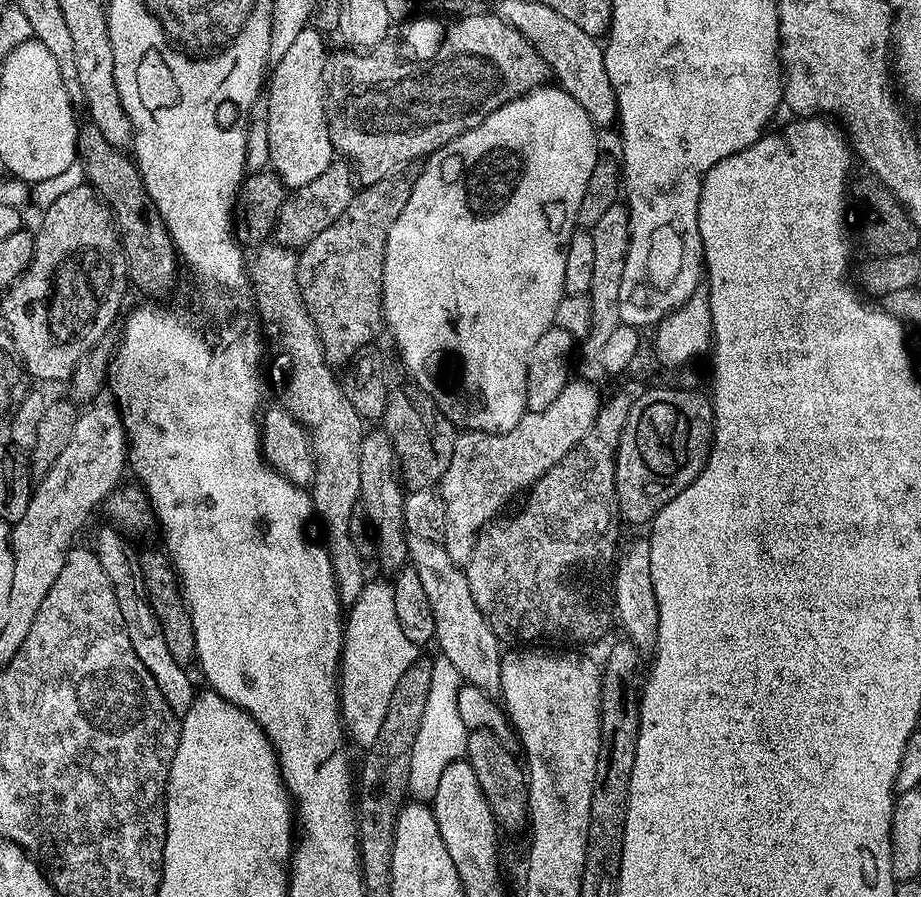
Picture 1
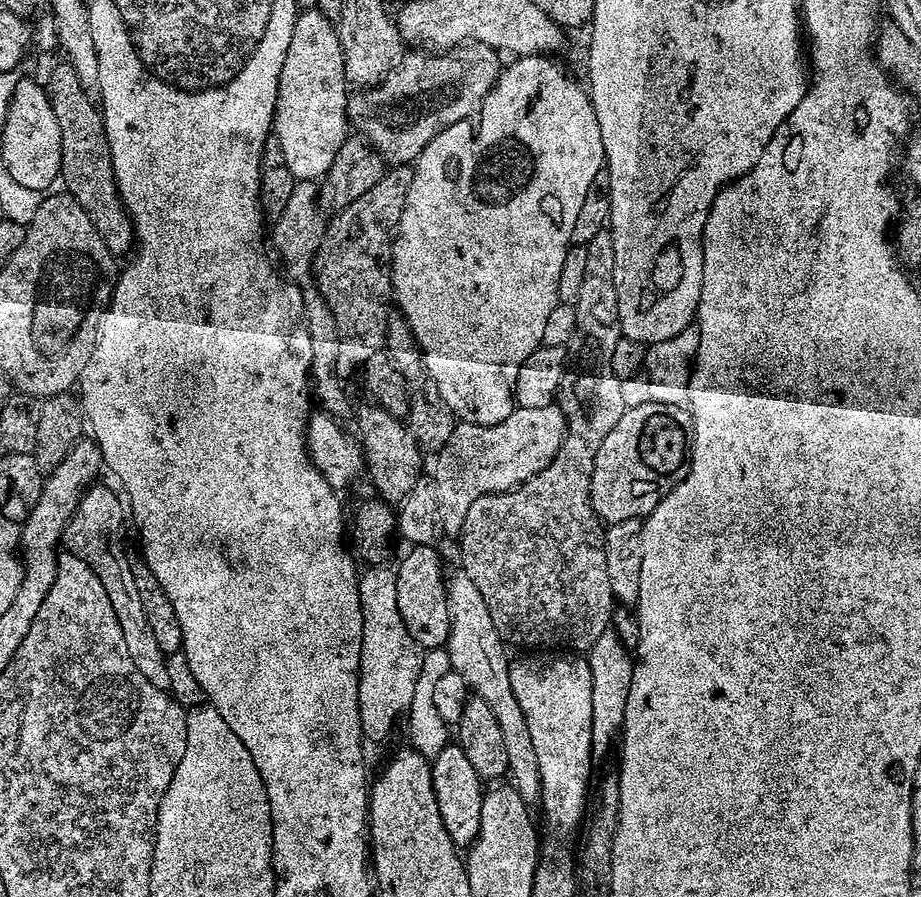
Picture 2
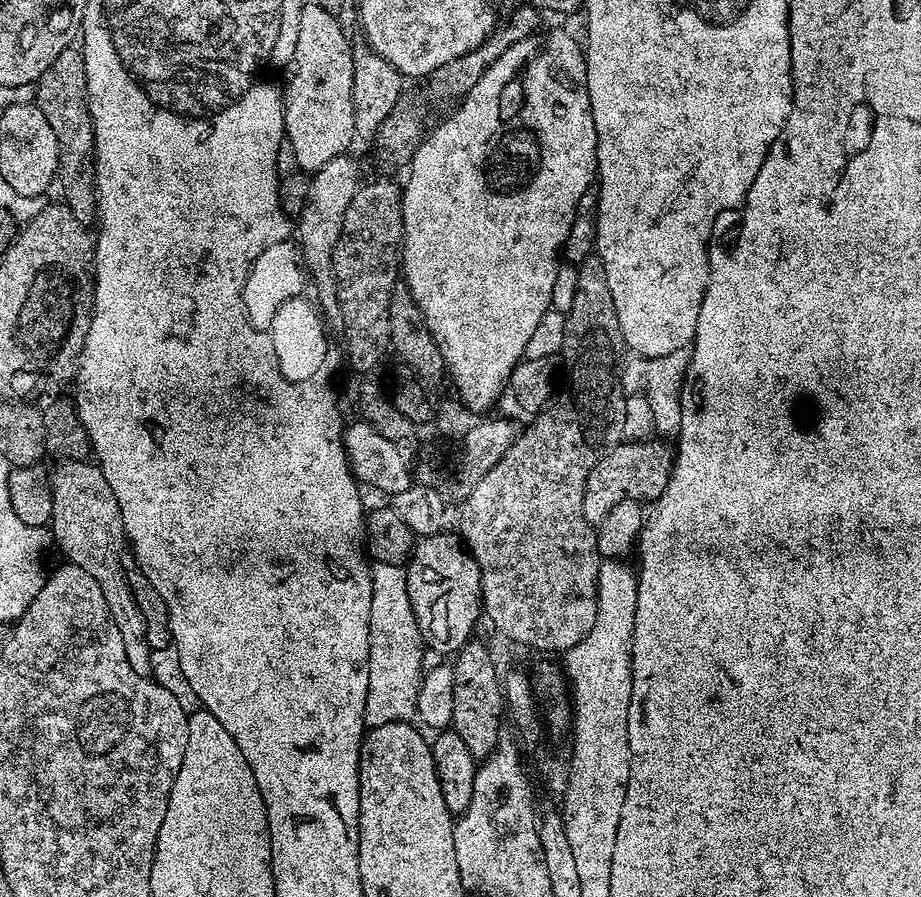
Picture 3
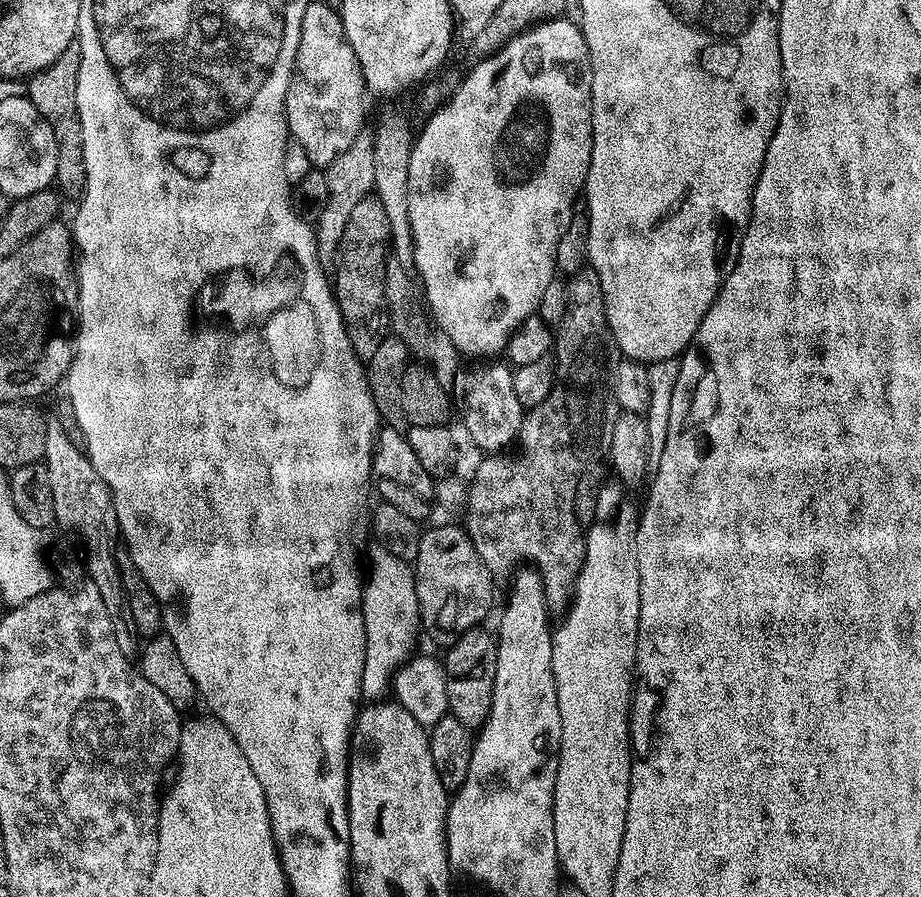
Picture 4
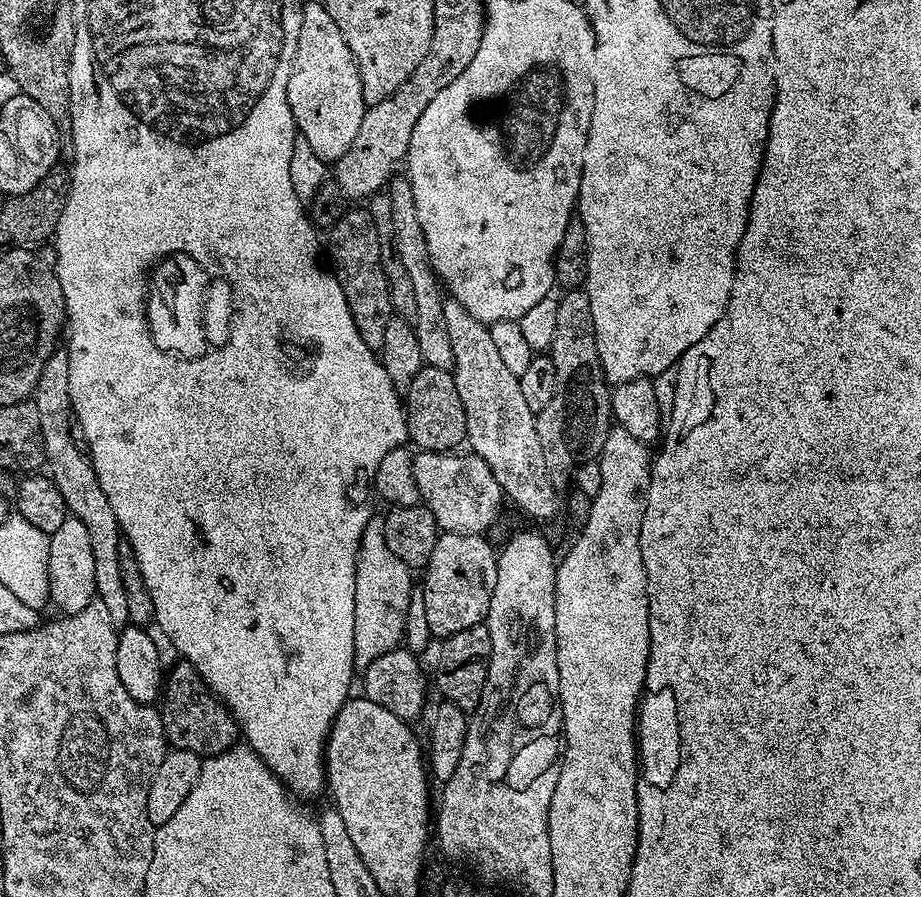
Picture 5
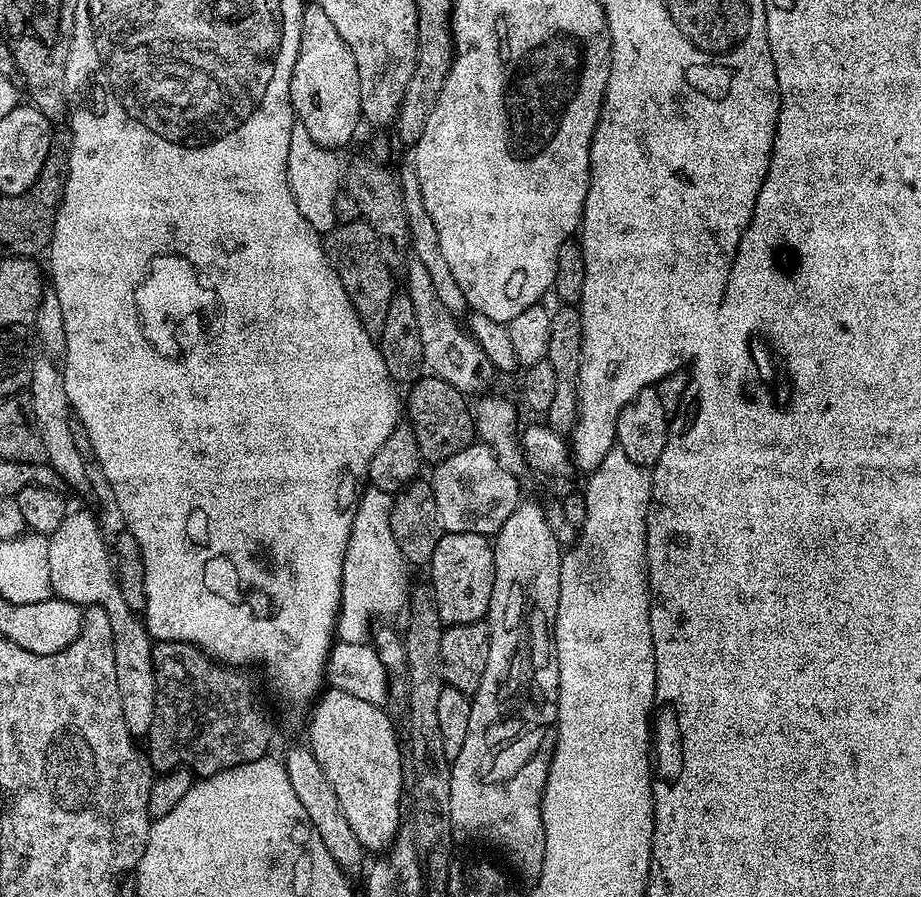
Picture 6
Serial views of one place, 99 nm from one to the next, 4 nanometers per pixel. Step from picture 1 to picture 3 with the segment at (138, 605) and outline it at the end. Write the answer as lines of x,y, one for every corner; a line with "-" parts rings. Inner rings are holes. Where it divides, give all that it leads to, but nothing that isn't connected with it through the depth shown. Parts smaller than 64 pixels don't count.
66,460
57,463
55,472
51,473
50,479
52,481
52,518
50,521
50,536
56,539
58,547
64,551
63,559
70,564
77,564
82,570
86,570
86,574
90,574
94,578
94,582
98,582
98,586
102,586
102,598
106,598
106,606
110,606
110,614
114,618
114,626
118,626
118,634
122,634
122,646
126,646
126,662
130,662
130,666
134,670
134,674
139,676
151,677
151,654
152,647
146,642
146,622
142,618
142,610
138,610
136,599
132,593
133,585
128,582
128,576
124,573
124,564
120,561
120,551
125,551
126,537
124,534
124,527
122,526
122,514
118,510
118,498
114,498
114,490
110,490
110,482
106,482
106,478
102,474
102,470
95,463
85,462
83,460

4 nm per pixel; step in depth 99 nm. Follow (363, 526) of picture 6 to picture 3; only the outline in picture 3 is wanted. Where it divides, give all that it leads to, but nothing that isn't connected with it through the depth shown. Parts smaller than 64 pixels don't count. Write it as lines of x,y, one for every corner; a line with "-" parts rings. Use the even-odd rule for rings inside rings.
373,563
372,569
372,597
370,598
370,686
366,690
366,714
364,722
368,728
377,728
378,726
386,726
390,722
412,722
417,719
418,713
418,694
420,693
420,681
422,673
425,671
422,662
422,654
426,647
422,634
418,630
418,622
414,614
414,606
410,606
410,594
406,590
406,571
399,564
378,564

